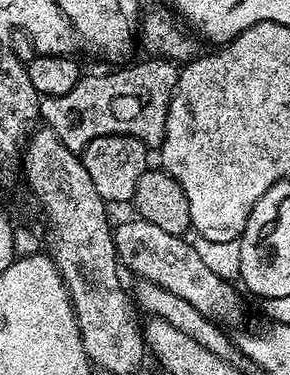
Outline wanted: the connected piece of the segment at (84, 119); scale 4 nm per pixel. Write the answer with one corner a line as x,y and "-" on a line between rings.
144,57
141,63
136,62
112,69
109,75
85,74
78,85
74,85
70,93
62,93
62,97
43,96
40,100
43,126
54,129
58,141
77,153
83,152
94,137
107,135
129,135
150,149
159,148
164,142
166,117
180,72
177,64
167,59

